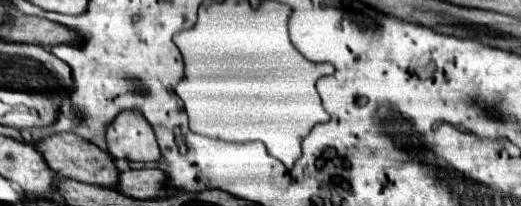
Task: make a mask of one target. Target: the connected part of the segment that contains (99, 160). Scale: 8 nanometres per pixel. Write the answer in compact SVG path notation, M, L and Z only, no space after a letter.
M53 133L35 143L37 151L43 155L47 167L63 177L71 177L81 183L91 183L99 187L115 187L119 171L113 165L113 159L107 151L101 151L97 145L81 139L75 133Z

